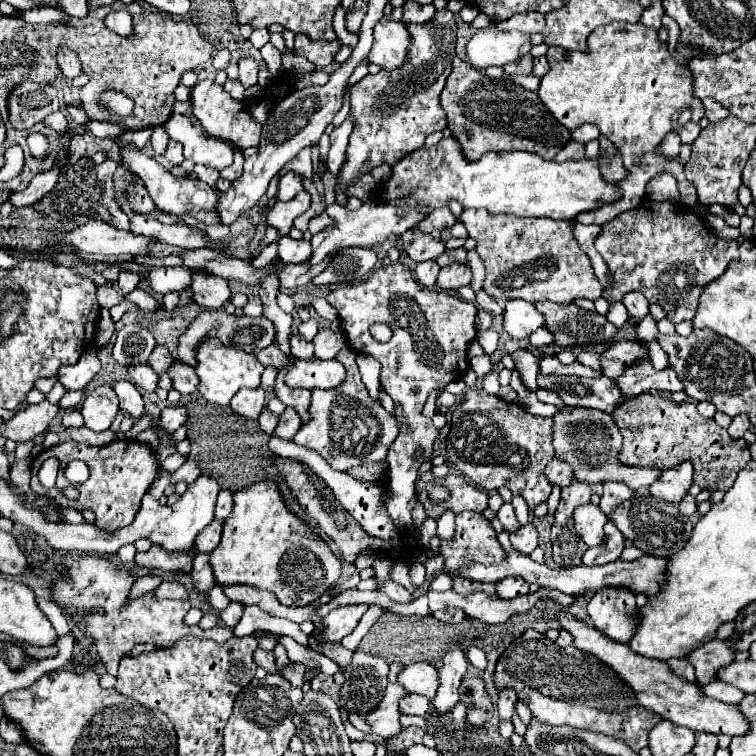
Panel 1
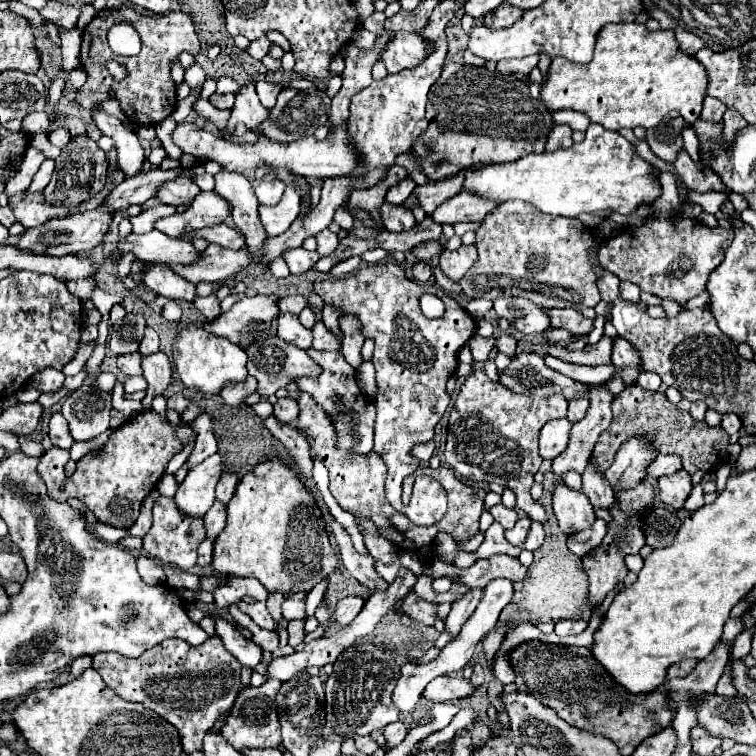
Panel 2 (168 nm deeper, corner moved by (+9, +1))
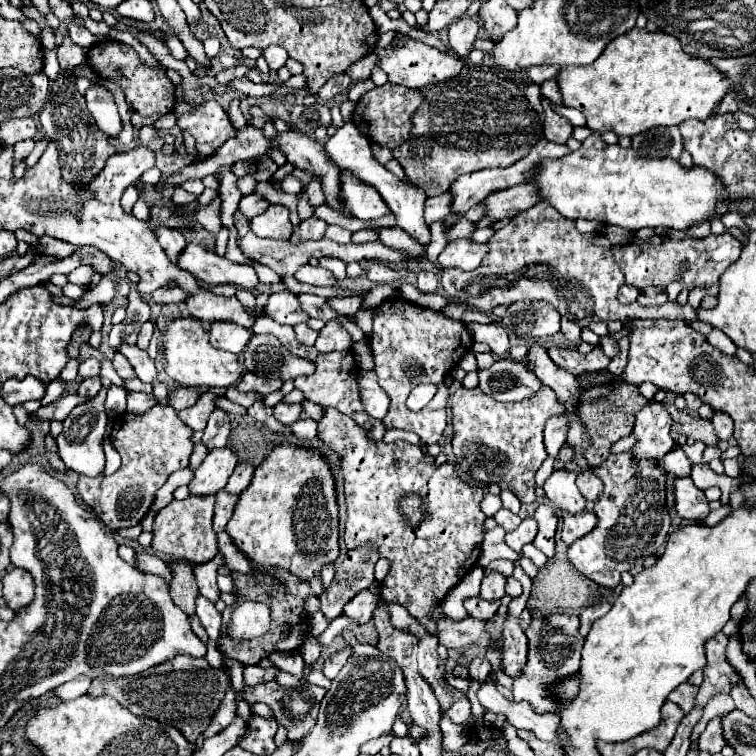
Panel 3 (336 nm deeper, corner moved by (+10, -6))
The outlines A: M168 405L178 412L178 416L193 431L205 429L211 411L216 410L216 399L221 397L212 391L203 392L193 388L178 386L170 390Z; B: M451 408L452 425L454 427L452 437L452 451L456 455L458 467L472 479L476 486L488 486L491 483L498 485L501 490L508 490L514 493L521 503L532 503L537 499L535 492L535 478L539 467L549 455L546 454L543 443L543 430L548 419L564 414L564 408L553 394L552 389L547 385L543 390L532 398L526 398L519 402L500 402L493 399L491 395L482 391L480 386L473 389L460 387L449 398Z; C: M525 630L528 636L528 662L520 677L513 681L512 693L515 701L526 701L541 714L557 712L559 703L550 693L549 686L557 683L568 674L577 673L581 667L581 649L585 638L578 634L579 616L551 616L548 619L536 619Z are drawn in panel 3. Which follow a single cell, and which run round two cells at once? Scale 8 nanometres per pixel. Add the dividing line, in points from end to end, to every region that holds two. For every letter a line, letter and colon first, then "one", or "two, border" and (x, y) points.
A: two, border (202, 391), (192, 404), (178, 412)
B: one
C: one

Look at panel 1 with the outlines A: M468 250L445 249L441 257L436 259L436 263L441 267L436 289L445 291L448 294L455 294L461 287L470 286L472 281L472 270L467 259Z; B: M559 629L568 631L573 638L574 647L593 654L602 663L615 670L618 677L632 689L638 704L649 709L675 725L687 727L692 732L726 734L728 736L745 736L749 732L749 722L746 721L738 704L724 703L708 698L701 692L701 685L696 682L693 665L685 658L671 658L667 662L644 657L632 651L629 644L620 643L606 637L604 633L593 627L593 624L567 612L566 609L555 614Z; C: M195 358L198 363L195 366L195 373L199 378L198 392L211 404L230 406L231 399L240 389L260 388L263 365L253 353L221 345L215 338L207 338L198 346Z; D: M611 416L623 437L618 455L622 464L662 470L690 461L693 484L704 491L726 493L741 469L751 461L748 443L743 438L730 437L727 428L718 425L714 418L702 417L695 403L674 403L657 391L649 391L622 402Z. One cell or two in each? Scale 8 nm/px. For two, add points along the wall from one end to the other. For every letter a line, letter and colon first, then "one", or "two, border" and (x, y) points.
A: two, border (468, 265), (453, 263), (441, 268)
B: two, border (667, 662), (667, 665), (681, 678), (695, 682)
C: one
D: one

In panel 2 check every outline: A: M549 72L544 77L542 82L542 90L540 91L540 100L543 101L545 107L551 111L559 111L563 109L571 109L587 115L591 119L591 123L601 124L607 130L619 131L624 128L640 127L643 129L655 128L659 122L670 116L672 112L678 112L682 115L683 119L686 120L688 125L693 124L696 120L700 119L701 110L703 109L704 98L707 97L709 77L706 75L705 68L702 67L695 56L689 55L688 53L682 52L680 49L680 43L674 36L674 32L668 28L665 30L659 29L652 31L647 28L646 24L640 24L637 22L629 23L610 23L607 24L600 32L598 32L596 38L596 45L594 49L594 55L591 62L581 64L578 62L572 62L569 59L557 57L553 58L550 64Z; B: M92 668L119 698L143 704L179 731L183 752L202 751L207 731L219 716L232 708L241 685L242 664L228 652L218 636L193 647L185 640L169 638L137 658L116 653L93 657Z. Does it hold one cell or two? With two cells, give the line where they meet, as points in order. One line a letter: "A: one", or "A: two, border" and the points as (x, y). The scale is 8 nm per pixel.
A: one
B: one

